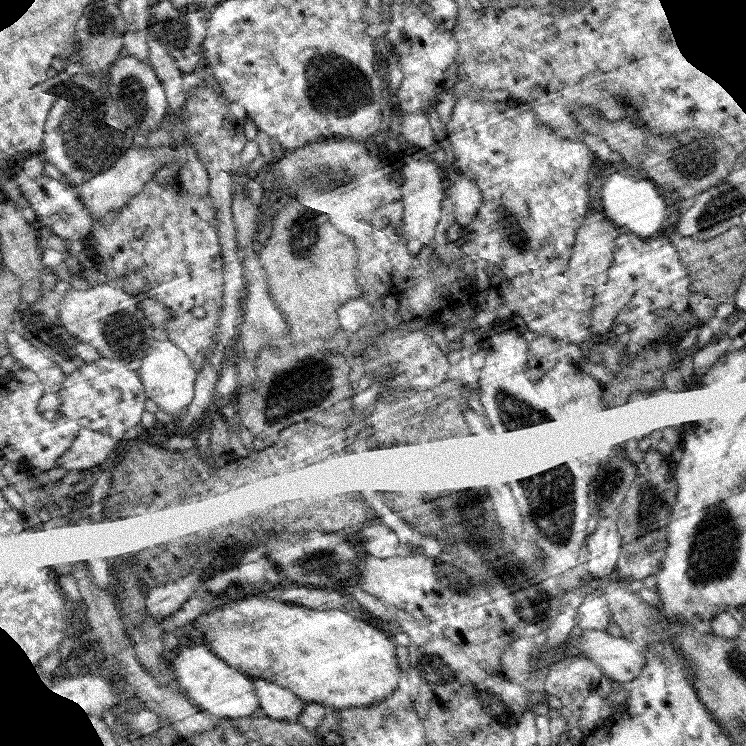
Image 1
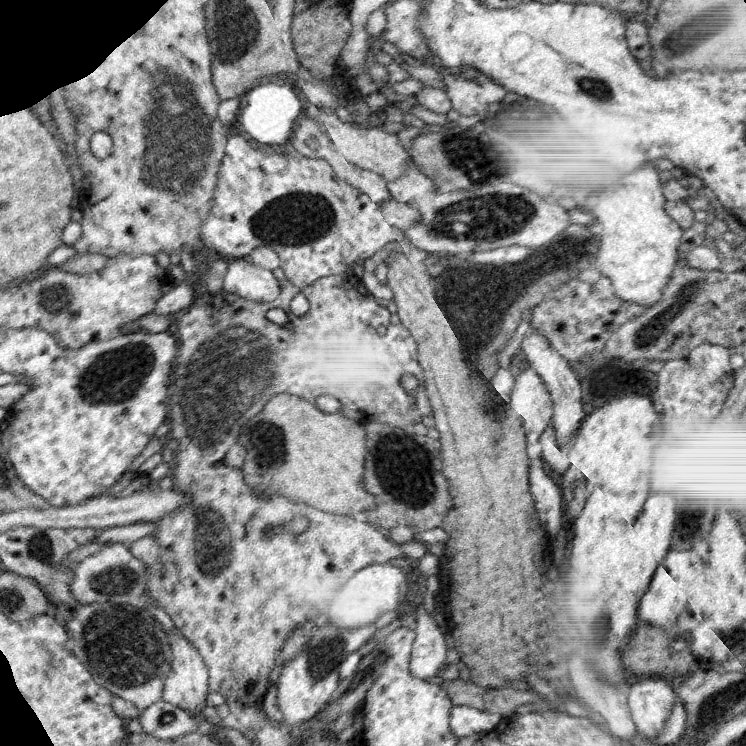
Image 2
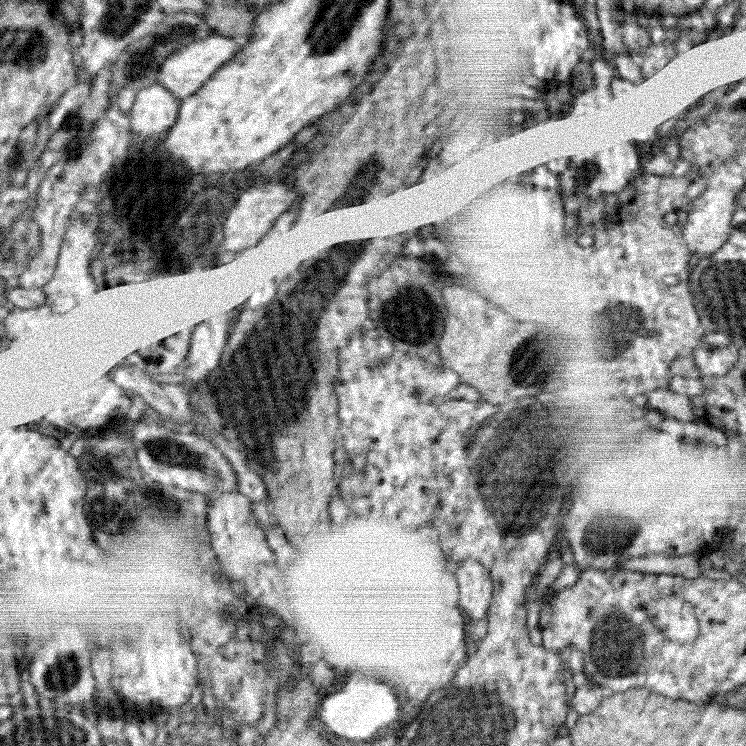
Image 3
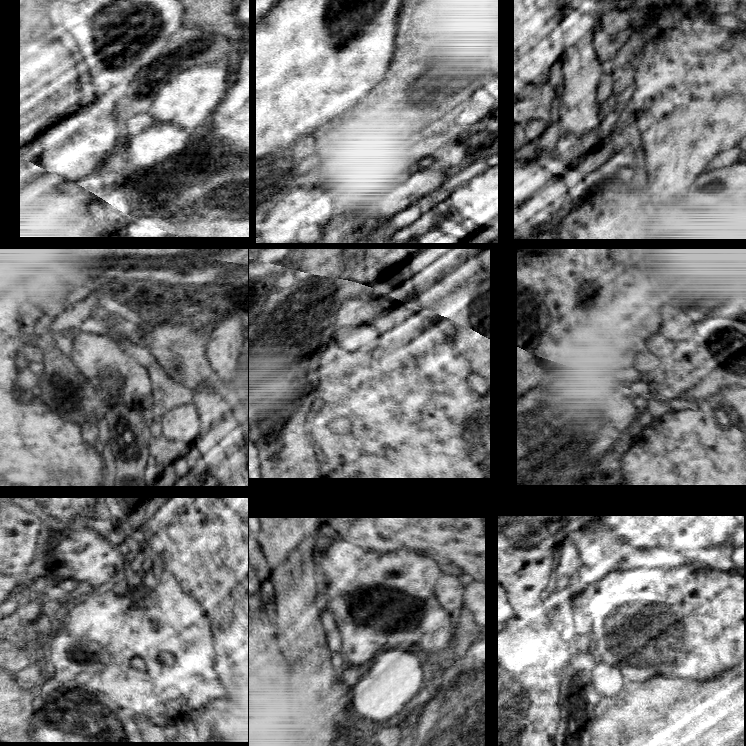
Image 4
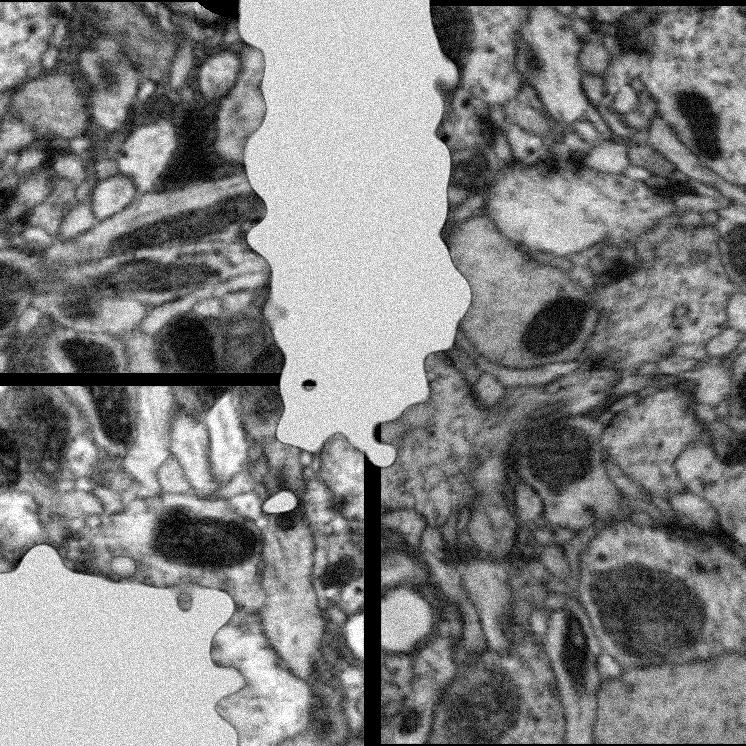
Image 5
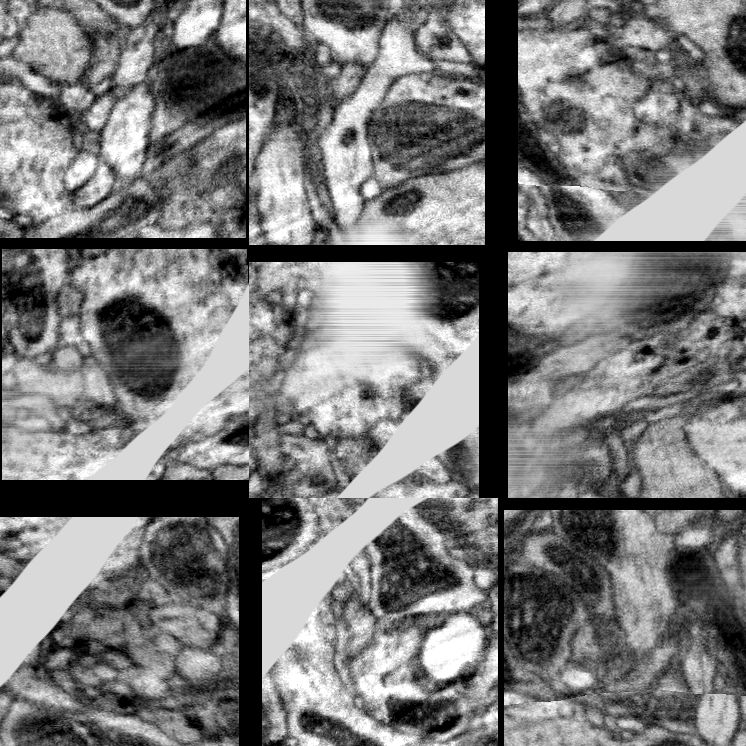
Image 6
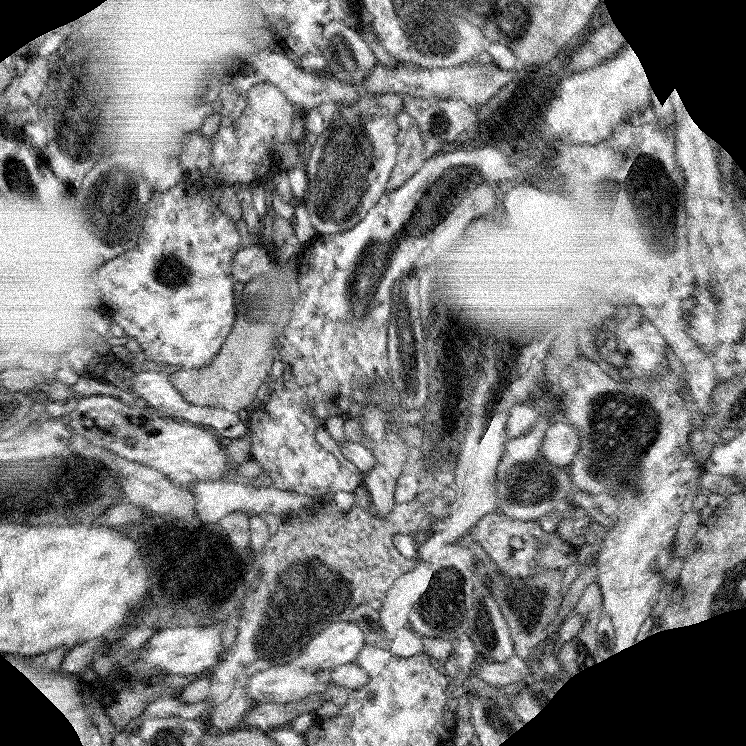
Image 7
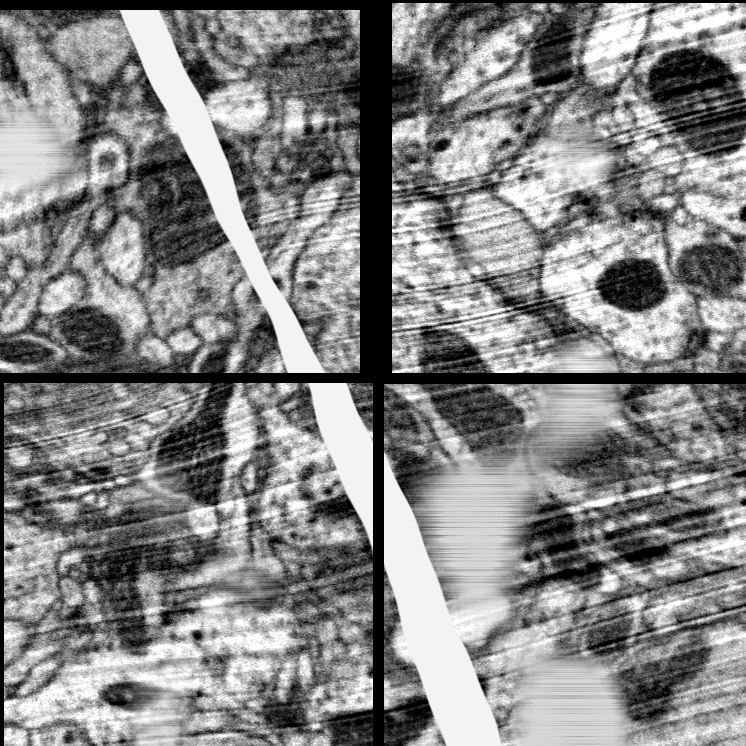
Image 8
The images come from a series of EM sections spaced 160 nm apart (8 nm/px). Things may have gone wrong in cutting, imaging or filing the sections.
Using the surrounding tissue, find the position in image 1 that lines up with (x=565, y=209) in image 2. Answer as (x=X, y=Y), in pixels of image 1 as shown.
(x=570, y=580)

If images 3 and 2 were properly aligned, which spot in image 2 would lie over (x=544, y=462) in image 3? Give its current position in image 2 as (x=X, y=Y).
(x=213, y=378)

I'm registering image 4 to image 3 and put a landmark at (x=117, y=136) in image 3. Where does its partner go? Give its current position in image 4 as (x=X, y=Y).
(x=133, y=147)

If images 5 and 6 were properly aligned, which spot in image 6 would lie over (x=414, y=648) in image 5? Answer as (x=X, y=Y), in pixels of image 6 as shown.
(x=446, y=686)

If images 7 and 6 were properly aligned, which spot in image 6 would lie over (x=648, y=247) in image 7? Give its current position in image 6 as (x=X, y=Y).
(x=401, y=697)

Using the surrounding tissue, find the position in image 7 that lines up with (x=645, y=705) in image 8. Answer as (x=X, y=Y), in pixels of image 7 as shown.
(x=520, y=10)

